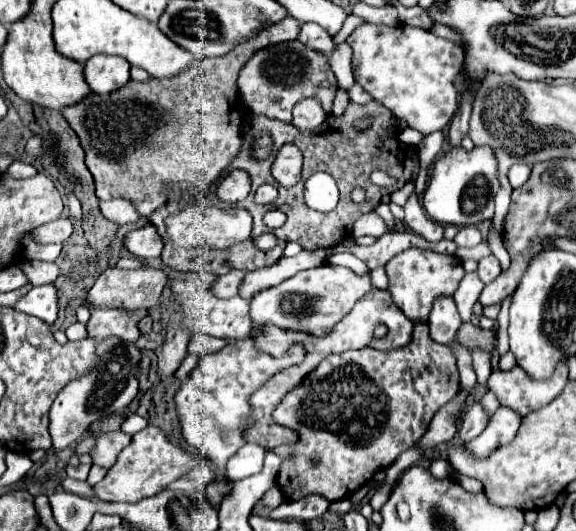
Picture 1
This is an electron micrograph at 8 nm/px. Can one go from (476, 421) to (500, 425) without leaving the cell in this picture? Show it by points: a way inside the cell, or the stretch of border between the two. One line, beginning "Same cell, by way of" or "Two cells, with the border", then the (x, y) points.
Two cells, with the border (468, 443), (471, 442), (471, 440), (478, 438), (485, 431), (485, 428), (489, 425), (490, 417)

